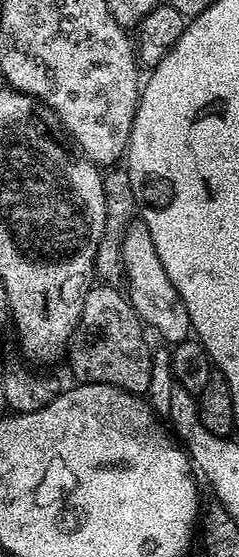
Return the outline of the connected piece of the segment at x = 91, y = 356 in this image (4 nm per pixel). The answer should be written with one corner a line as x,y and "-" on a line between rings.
97,290
89,296
80,325
77,354
70,375
79,382
88,384
108,384
126,392
147,394
151,388
153,369
148,365
147,352
139,327
141,319
130,306
119,300
117,294
109,290

